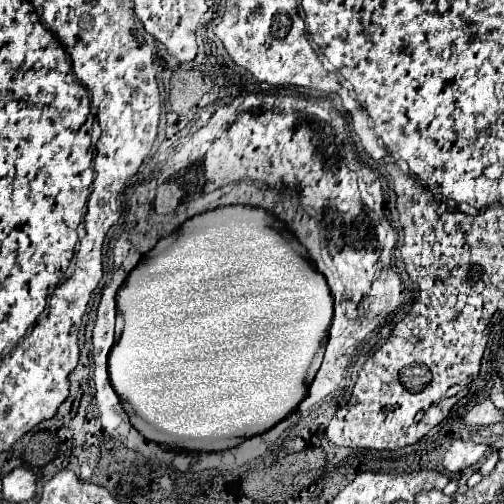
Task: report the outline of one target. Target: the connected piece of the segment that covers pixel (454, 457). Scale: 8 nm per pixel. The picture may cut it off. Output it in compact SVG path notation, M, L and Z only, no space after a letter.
M456 440L450 450L444 454L444 468L452 474L456 472L462 472L464 468L470 468L474 464L478 464L484 454L488 452L488 446L482 446L482 444L476 444L476 442L464 442L464 440Z

